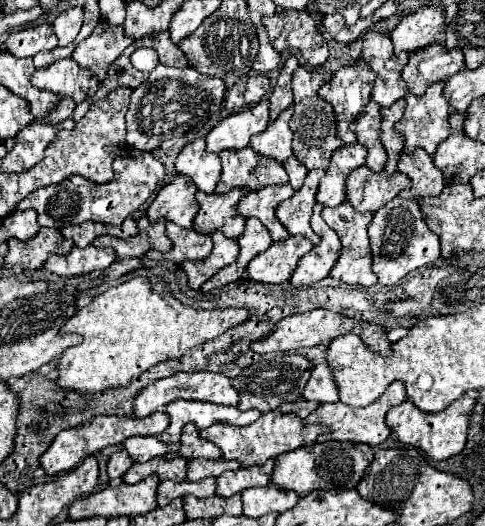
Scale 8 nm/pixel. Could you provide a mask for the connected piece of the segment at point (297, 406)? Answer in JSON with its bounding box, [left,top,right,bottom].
[280,399,320,419]

